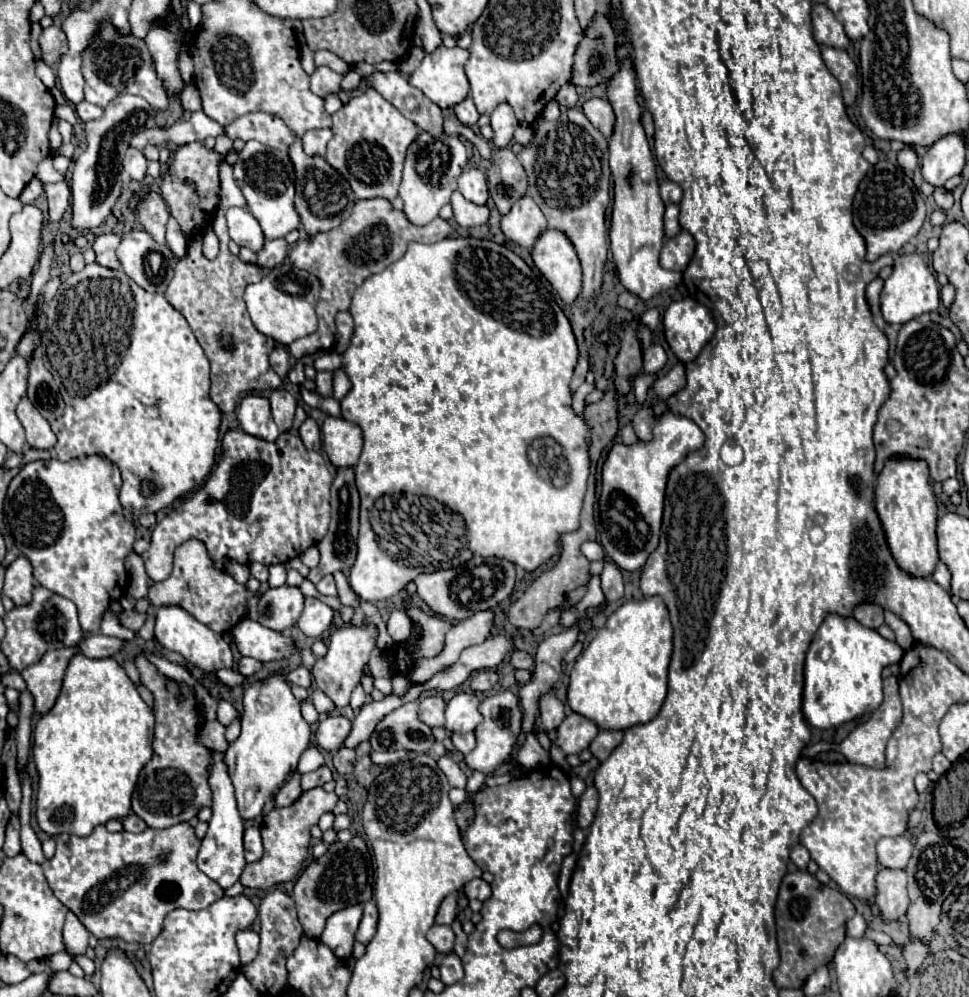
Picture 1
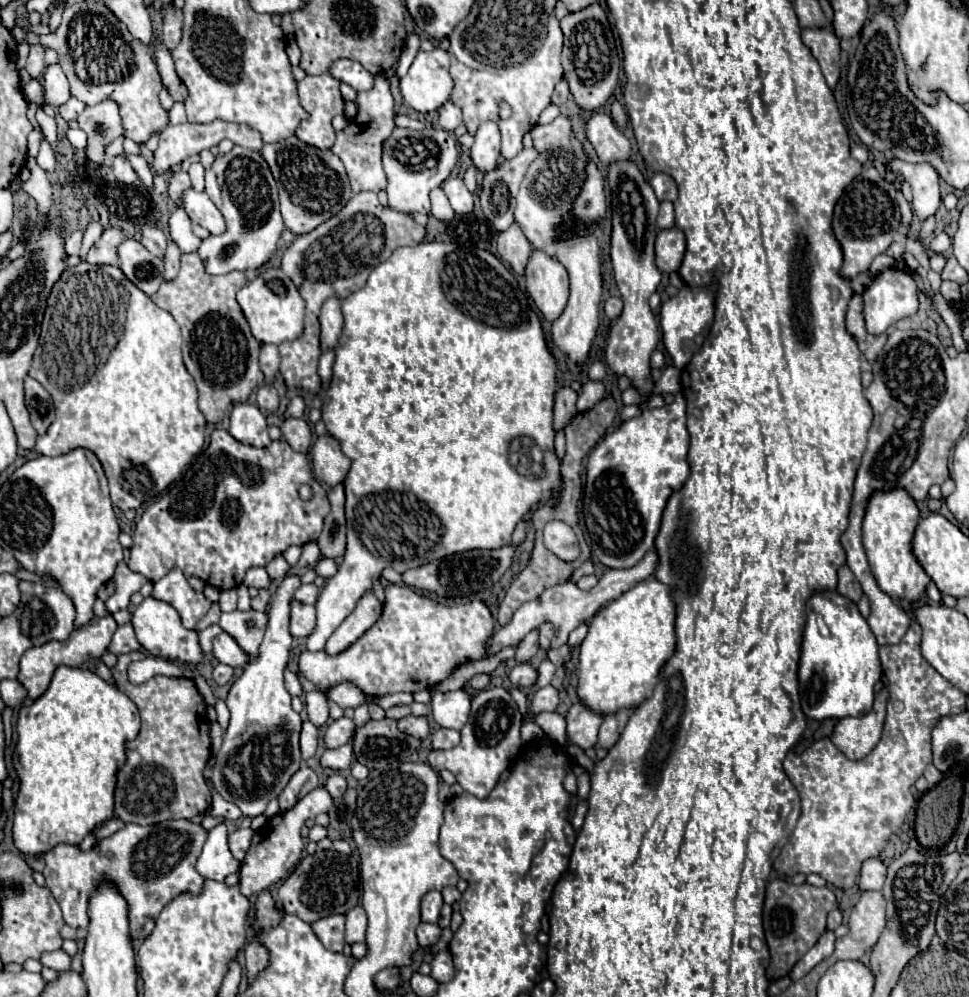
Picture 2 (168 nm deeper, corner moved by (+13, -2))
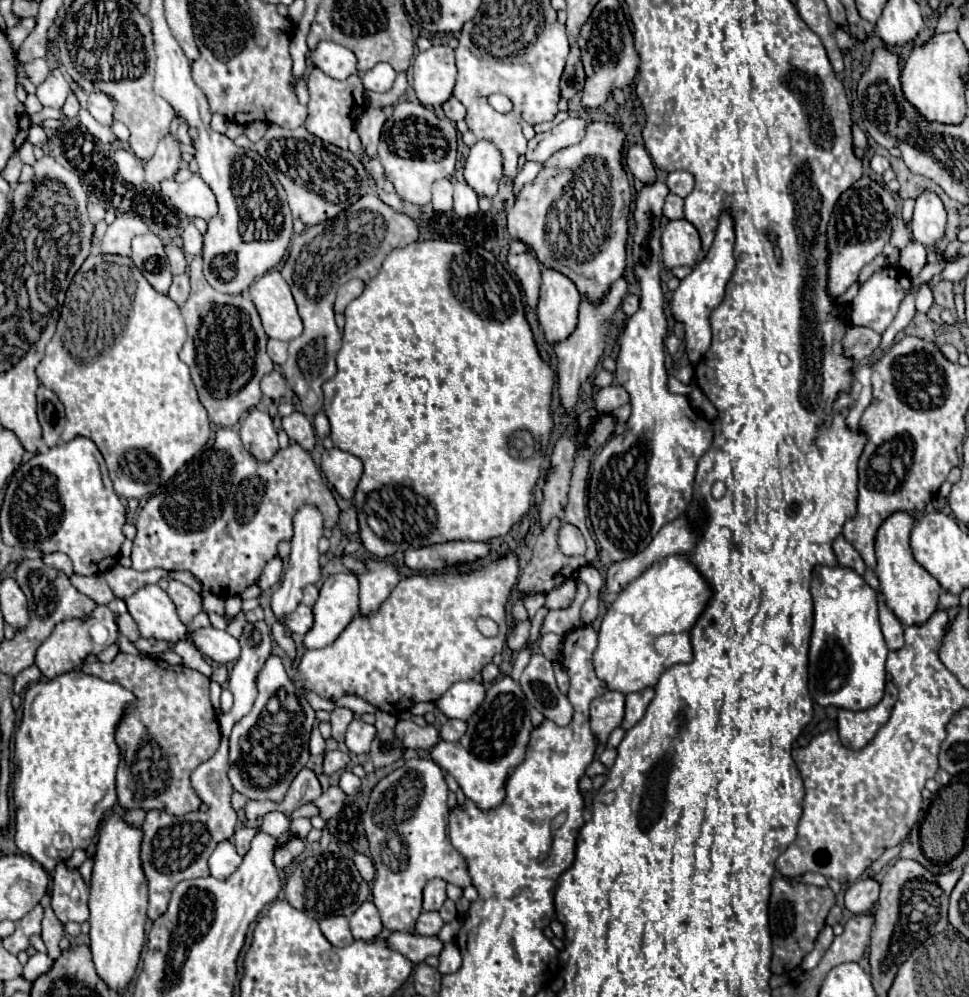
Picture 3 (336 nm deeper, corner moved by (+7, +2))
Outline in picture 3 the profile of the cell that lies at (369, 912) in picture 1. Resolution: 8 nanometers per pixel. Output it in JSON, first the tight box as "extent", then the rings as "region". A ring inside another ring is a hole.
{"extent":[350,901,382,941],"region":[[[364,901],[354,911],[354,915],[350,917],[350,929],[352,929],[354,939],[362,939],[362,941],[374,939],[382,931],[380,915],[378,915],[378,909],[374,907],[372,901]]]}

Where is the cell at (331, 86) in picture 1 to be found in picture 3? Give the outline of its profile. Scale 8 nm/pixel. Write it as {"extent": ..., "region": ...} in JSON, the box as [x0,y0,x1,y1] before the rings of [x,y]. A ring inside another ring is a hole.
{"extent":[304,67,364,149],"region":[[[314,67],[306,81],[308,81],[308,91],[310,91],[310,101],[308,101],[308,119],[304,127],[312,135],[320,137],[324,143],[332,143],[340,149],[348,149],[348,135],[354,129],[356,117],[360,115],[360,111],[364,111],[364,105],[362,105],[364,85],[360,77],[352,75],[346,81],[336,81],[328,77],[324,71],[320,71],[318,67]]]}

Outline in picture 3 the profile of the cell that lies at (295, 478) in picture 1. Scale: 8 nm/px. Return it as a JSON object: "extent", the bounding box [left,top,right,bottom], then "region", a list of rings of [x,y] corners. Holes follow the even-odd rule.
{"extent":[132,429,340,599],"region":[[[218,429],[214,445],[194,457],[184,471],[166,483],[162,493],[150,497],[142,507],[136,523],[138,535],[134,537],[132,567],[136,571],[154,567],[162,567],[166,571],[190,571],[208,591],[218,597],[228,599],[232,595],[240,595],[246,587],[256,583],[262,567],[276,557],[276,545],[292,539],[292,515],[296,515],[296,507],[304,507],[304,503],[320,507],[324,527],[334,529],[340,515],[338,503],[332,491],[324,485],[318,467],[304,447],[292,441],[286,449],[278,449],[278,453],[264,463],[248,455],[236,429]]]}

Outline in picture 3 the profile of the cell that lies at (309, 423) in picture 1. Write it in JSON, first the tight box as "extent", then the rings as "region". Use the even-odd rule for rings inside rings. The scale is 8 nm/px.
{"extent":[282,411,316,451],"region":[[[294,411],[292,415],[282,417],[282,429],[288,433],[290,441],[300,443],[306,451],[312,451],[312,449],[314,449],[316,433],[314,433],[312,423],[310,423],[302,413]]]}

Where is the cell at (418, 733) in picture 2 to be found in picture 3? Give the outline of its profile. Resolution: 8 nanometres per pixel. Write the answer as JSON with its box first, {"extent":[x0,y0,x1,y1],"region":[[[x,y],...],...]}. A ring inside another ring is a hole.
{"extent":[396,721,438,749],"region":[[[398,721],[396,735],[408,749],[430,749],[438,743],[438,731],[434,725],[420,727],[414,721]]]}

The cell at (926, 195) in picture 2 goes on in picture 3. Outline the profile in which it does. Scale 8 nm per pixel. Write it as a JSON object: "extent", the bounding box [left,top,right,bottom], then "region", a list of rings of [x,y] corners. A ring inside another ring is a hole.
{"extent":[910,189,946,247],"region":[[[924,189],[920,193],[920,197],[916,199],[910,227],[914,239],[926,247],[932,247],[942,239],[946,229],[946,209],[942,199],[934,191]]]}

